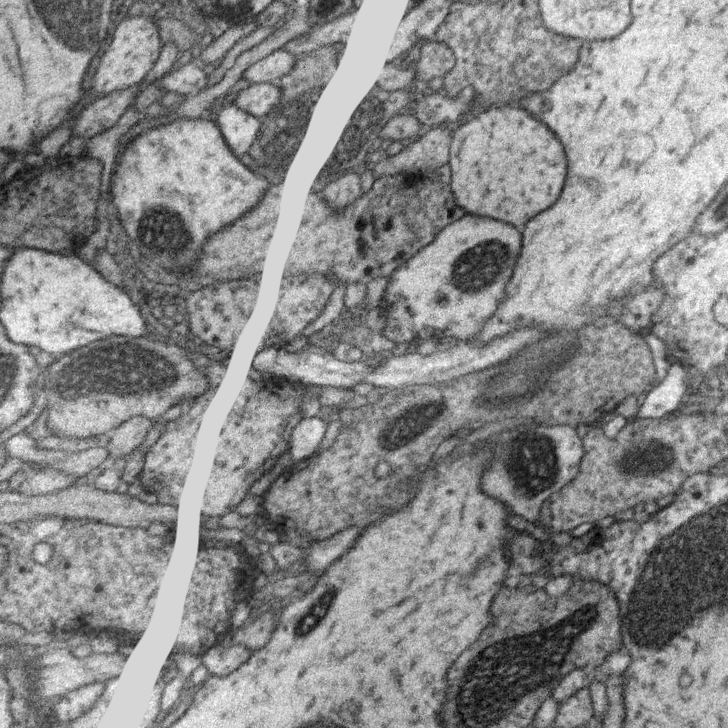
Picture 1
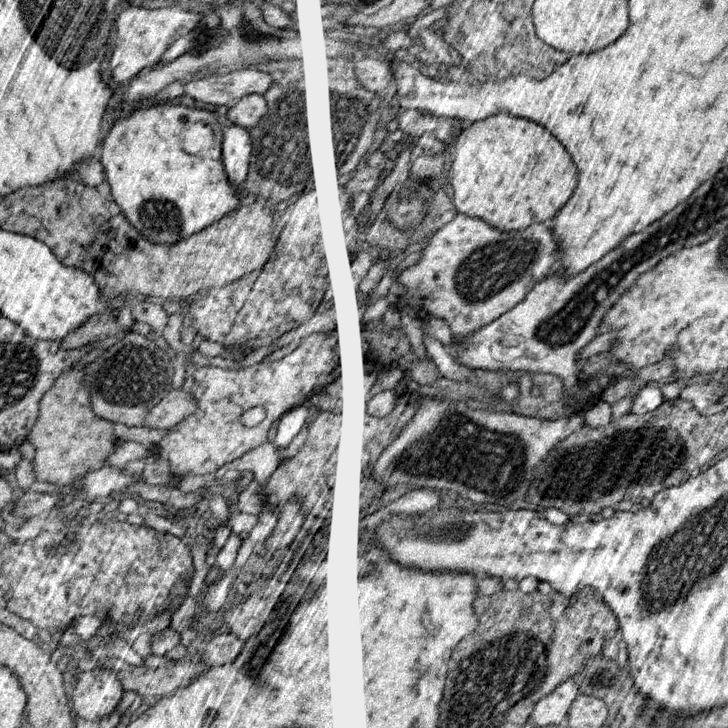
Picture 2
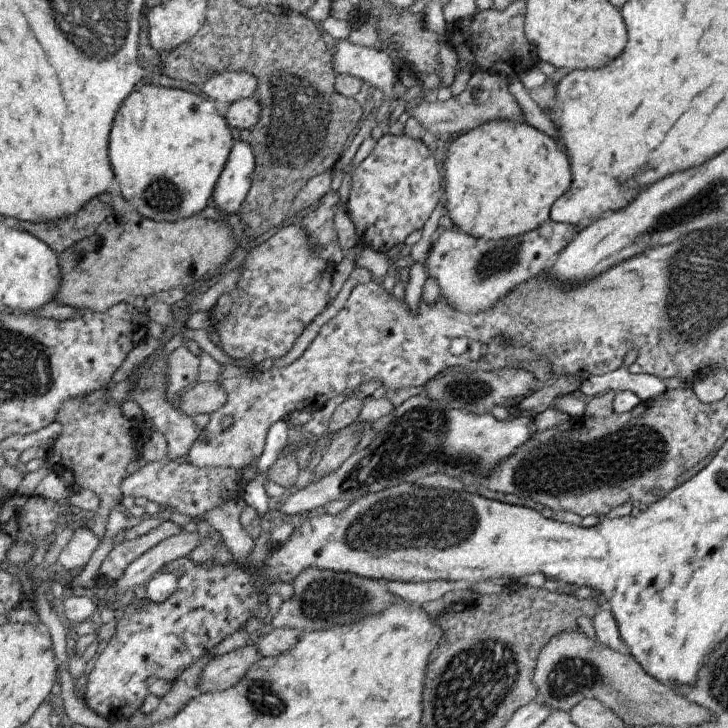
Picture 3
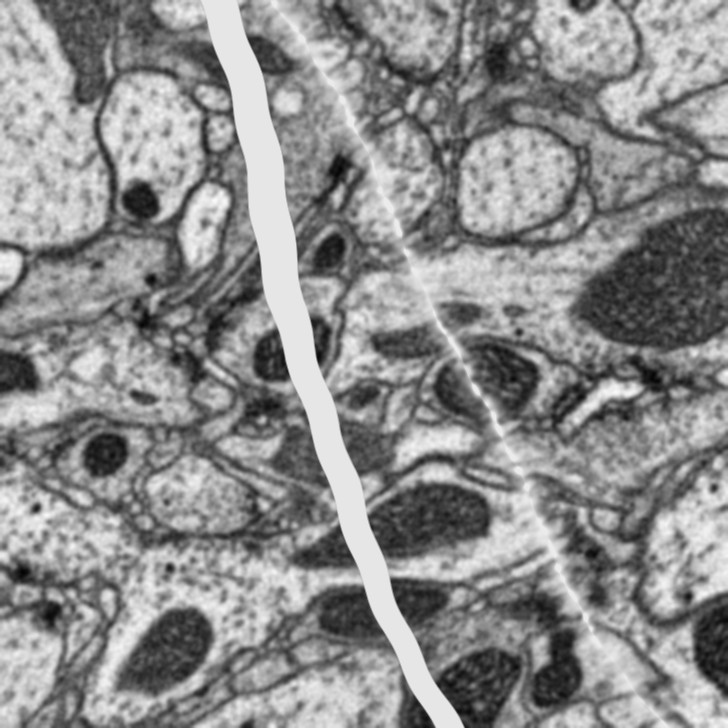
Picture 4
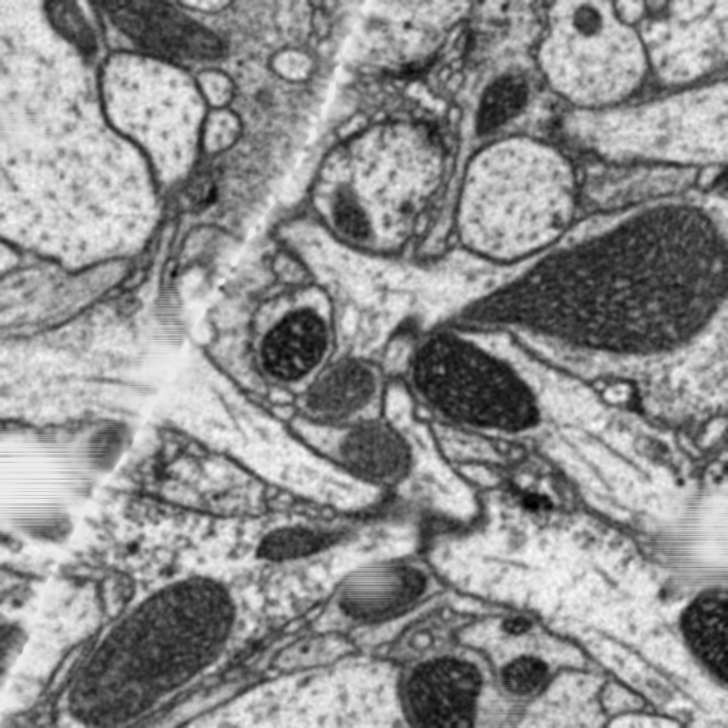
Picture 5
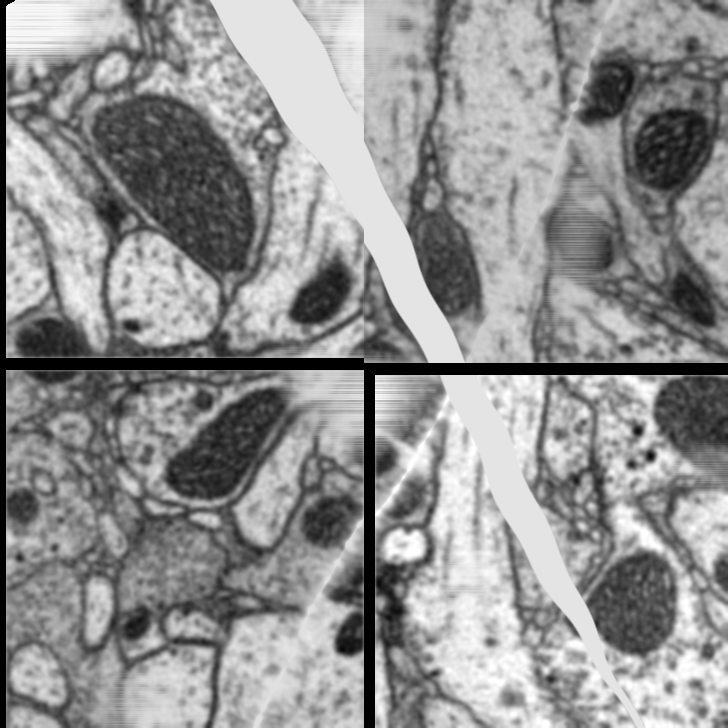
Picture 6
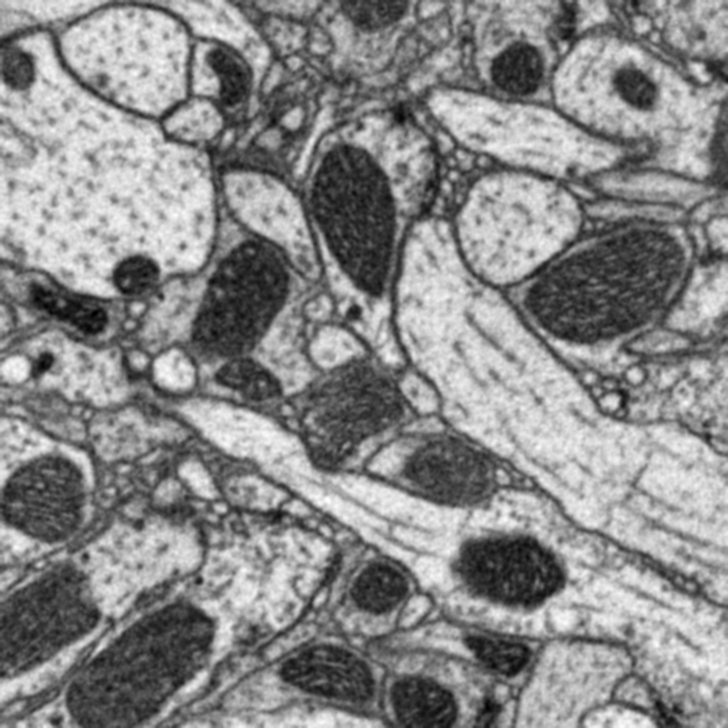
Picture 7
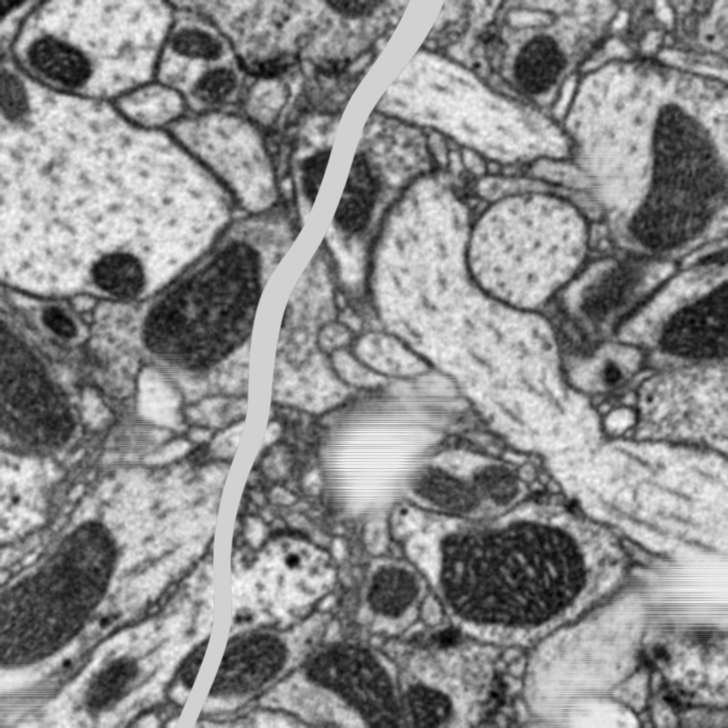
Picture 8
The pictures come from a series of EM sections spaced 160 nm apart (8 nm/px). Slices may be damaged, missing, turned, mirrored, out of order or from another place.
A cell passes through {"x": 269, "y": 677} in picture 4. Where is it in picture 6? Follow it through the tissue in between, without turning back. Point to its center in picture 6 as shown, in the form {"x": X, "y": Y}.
{"x": 604, "y": 85}

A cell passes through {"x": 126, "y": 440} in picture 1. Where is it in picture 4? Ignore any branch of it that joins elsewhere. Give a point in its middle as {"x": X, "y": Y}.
{"x": 217, "y": 397}

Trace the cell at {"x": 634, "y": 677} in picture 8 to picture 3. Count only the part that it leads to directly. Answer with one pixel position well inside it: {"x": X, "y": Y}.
{"x": 590, "y": 715}

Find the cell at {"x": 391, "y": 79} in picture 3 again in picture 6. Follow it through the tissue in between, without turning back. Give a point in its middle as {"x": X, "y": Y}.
{"x": 100, "y": 606}

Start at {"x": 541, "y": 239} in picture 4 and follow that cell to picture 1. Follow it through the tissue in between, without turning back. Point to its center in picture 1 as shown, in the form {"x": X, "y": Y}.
{"x": 447, "y": 290}

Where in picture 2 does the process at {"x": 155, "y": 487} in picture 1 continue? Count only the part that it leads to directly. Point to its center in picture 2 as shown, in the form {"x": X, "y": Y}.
{"x": 213, "y": 437}

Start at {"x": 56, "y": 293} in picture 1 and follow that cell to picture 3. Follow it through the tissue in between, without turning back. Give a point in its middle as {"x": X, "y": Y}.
{"x": 24, "y": 273}

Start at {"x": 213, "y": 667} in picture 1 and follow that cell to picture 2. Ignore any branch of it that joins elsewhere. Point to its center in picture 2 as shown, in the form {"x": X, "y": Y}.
{"x": 224, "y": 649}

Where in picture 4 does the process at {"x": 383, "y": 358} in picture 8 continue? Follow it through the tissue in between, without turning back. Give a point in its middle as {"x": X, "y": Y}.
{"x": 267, "y": 343}

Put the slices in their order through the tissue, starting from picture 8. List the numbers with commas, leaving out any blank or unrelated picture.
8, 7, 6, 5, 4, 3, 2, 1

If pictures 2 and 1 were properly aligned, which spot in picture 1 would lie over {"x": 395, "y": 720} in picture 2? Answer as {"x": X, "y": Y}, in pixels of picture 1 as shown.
{"x": 385, "y": 722}

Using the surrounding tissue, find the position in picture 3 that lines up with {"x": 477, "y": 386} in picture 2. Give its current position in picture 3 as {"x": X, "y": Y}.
{"x": 469, "y": 386}

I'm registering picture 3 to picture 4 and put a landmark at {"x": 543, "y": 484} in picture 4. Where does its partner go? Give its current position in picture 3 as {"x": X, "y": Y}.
{"x": 529, "y": 497}

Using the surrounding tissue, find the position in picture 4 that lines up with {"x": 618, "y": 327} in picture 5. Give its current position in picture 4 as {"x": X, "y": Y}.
{"x": 628, "y": 319}

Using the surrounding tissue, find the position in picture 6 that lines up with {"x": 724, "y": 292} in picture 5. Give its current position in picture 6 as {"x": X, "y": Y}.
{"x": 143, "y": 74}

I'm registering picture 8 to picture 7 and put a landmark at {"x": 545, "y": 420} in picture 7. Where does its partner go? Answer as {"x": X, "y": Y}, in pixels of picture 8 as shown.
{"x": 567, "y": 427}

